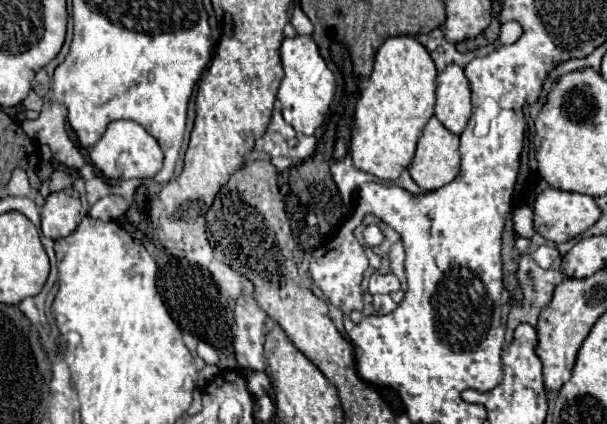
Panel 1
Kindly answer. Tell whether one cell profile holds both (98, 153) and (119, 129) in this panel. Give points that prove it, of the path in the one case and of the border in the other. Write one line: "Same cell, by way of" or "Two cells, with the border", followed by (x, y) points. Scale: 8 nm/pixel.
Same cell, by way of (114, 146)

